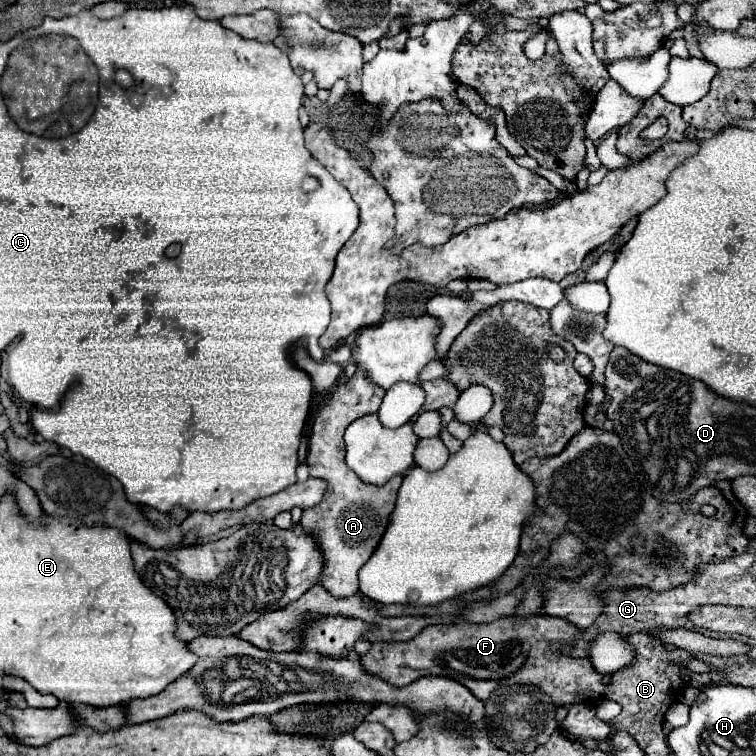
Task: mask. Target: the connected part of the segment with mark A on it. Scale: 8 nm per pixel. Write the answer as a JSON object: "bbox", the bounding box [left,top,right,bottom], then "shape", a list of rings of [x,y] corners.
{"bbox":[301,371,403,597],"shape":[[[357,371],[351,383],[343,383],[333,391],[329,403],[319,411],[309,437],[307,465],[311,469],[311,477],[327,481],[327,489],[321,503],[303,511],[301,523],[305,531],[309,527],[309,535],[315,537],[317,547],[323,553],[321,585],[335,597],[349,597],[357,593],[359,589],[357,573],[377,549],[387,529],[387,523],[391,519],[391,513],[395,509],[397,489],[403,481],[401,475],[395,475],[385,485],[369,485],[369,483],[363,483],[355,475],[355,471],[351,471],[345,463],[343,433],[347,425],[359,417],[377,413],[383,401],[383,395],[385,395],[383,389],[367,383],[367,379],[363,379],[363,375],[359,375]]]}

